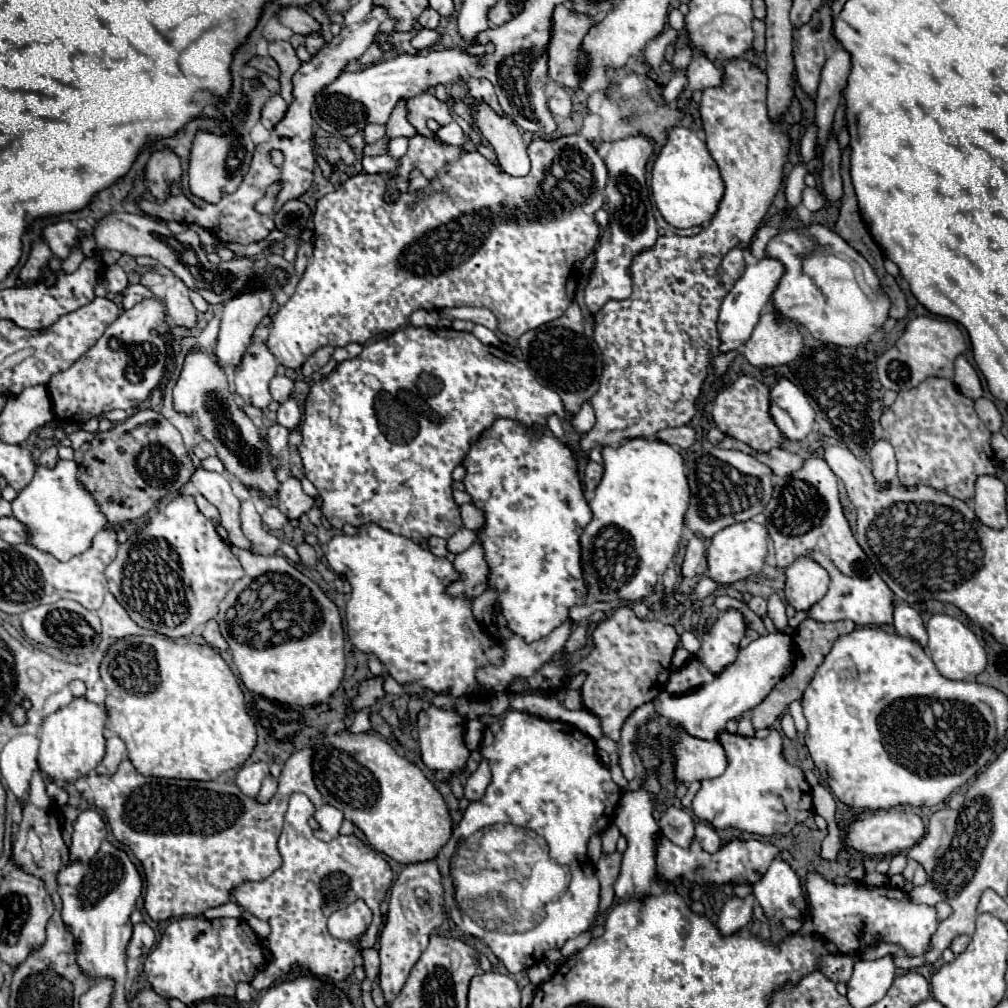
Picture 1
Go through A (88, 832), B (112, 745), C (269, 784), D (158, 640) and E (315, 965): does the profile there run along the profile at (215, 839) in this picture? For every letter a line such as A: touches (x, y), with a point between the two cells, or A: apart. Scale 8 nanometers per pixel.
A: touches (102, 813)
B: touches (110, 775)
C: touches (271, 798)
D: touches (191, 779)
E: touches (277, 841)

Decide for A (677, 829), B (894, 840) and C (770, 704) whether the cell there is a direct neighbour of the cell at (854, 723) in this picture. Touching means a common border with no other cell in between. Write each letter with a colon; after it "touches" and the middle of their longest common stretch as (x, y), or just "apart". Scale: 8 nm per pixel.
A: apart
B: touches (885, 809)
C: touches (823, 660)

